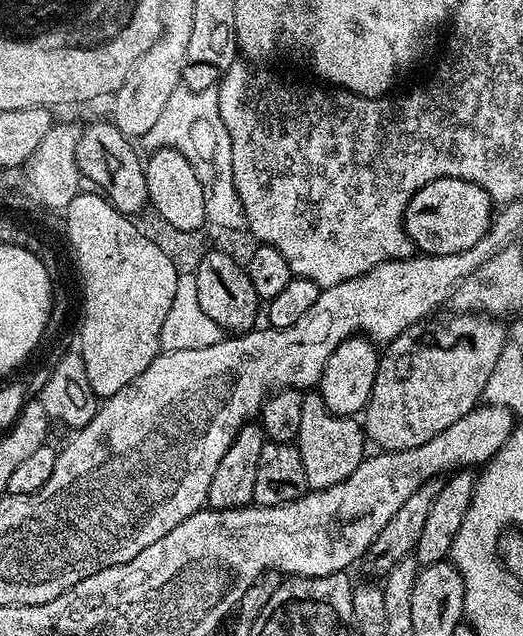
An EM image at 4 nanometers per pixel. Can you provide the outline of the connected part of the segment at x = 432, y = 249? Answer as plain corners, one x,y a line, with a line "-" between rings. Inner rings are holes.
434,179
429,185
419,187
403,214
403,227
412,244
424,255
460,255
465,249
473,249
473,245
485,237
493,218
491,195
485,188
483,183
464,179

